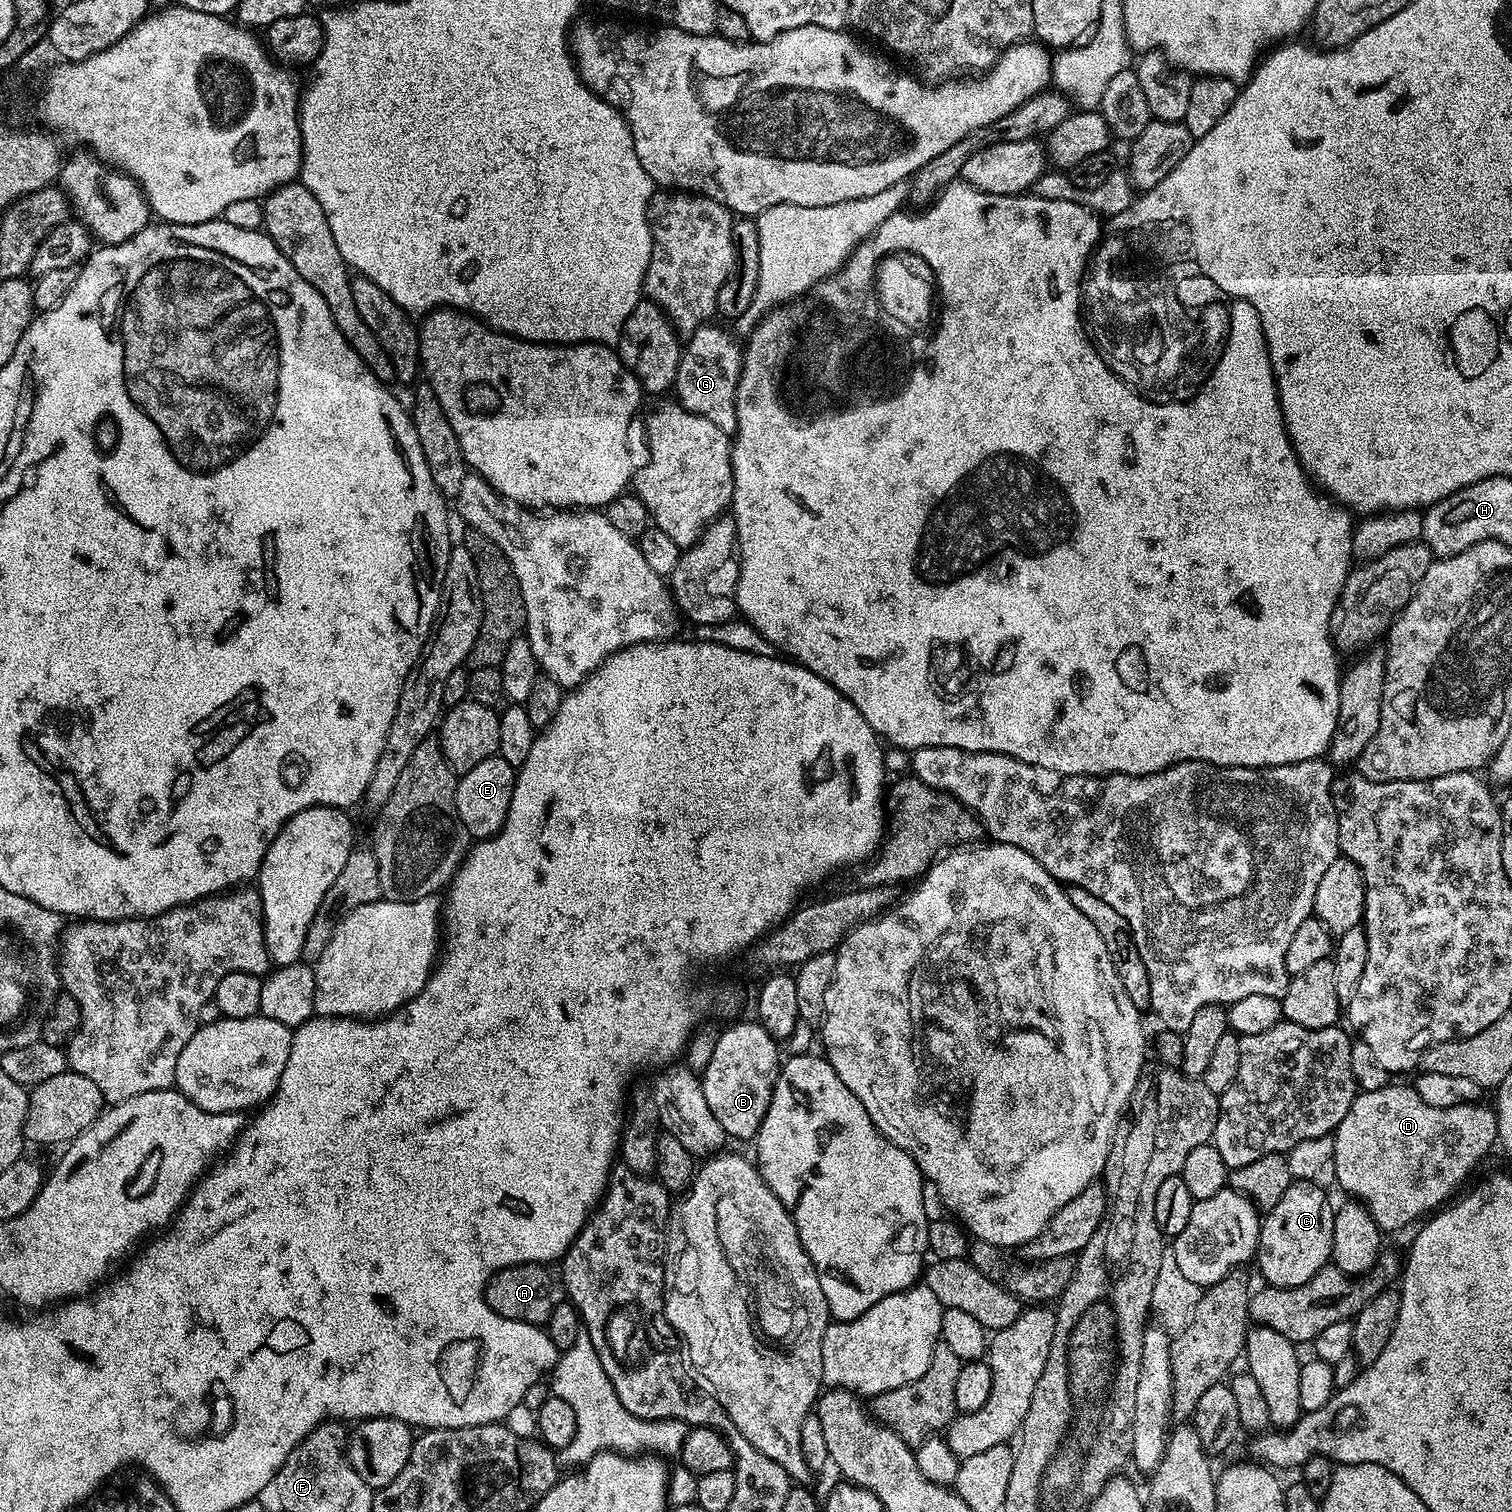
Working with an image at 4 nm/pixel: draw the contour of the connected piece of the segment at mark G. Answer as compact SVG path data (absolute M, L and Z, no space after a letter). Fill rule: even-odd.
M712 322L705 323L704 327L694 330L687 337L680 353L680 365L676 375L674 393L676 392L675 399L686 410L698 414L702 418L710 418L710 422L714 422L714 426L732 434L736 431L736 387L740 377L742 348L739 343L736 345L737 337L731 331L728 333L726 329L715 328L714 325L715 323Z

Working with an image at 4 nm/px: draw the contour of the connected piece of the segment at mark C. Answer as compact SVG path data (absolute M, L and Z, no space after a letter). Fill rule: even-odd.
M1297 1180L1263 1217L1260 1225L1260 1246L1254 1260L1255 1263L1260 1263L1265 1285L1273 1288L1302 1286L1302 1282L1310 1282L1310 1278L1314 1278L1318 1270L1329 1267L1334 1242L1334 1208L1333 1205L1328 1205L1328 1195L1329 1193L1317 1184L1311 1184L1308 1180Z

